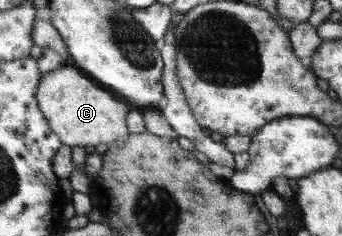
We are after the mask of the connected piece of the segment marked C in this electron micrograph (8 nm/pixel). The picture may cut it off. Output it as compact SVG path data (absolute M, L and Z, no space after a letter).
M69 62L64 67L43 74L36 92L41 112L48 119L53 132L60 136L67 146L97 146L98 144L122 145L127 140L125 116L135 110L129 102L119 102L117 98L105 90L101 90L95 82L91 82L86 74L81 74L77 66Z

